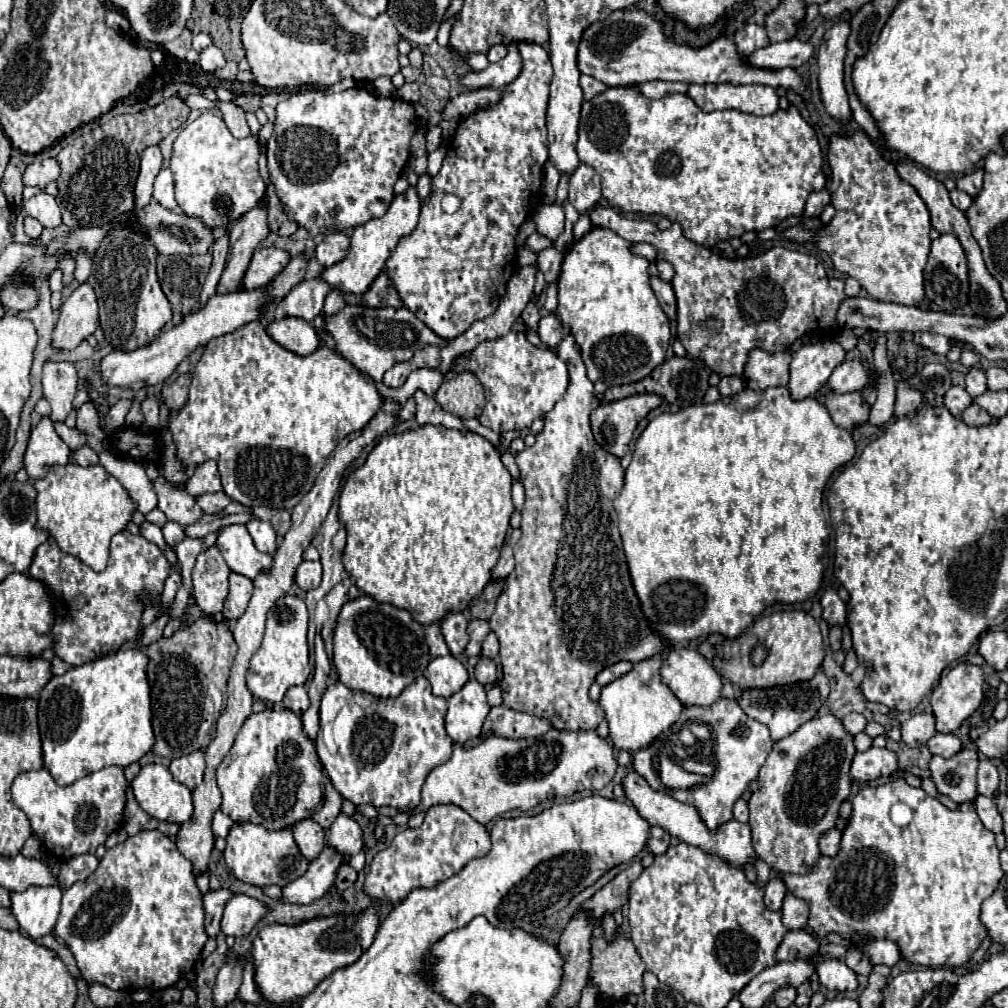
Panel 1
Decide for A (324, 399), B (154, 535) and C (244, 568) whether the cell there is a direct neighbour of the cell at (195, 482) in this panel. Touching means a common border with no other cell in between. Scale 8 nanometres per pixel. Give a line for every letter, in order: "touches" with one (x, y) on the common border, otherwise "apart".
A: touches (217, 470)
B: apart
C: apart

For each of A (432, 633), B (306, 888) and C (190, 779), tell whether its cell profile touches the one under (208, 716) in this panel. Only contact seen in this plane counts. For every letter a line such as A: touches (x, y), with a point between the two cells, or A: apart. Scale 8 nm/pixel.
A: apart
B: apart
C: touches (188, 753)

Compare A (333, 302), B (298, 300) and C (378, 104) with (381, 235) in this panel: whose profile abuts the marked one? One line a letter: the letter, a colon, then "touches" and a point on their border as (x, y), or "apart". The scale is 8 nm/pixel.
A: touches (340, 289)
B: touches (327, 281)
C: touches (376, 217)

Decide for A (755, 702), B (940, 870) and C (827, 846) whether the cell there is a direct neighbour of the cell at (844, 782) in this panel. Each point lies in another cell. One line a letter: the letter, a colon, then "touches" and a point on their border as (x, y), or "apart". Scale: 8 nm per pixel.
A: touches (796, 729)
B: touches (801, 873)
C: touches (820, 838)

